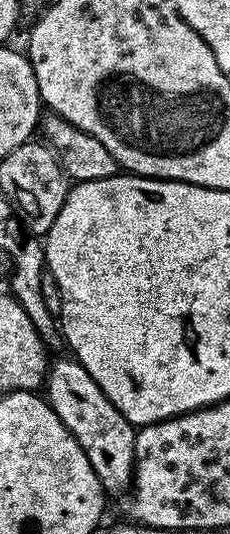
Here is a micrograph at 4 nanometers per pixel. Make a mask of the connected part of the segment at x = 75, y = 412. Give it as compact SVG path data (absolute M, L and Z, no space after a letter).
M76 358L68 359L54 359L50 363L43 385L44 395L55 414L59 414L63 426L67 426L79 446L83 446L83 454L87 454L87 462L91 462L91 470L95 470L106 493L128 493L133 483L133 451L137 437L134 425L119 414L82 364Z

